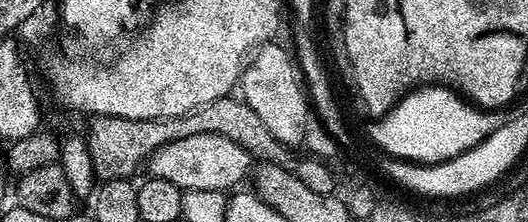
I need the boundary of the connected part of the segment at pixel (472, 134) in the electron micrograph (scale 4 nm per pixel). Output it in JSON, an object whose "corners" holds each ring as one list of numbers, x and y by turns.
{"corners":[[425,85,413,89,408,100,401,100,385,114,383,120,373,125,376,141,391,157,413,161,417,164,438,163,452,160,468,149,481,144,494,130,500,129,508,119,502,110,477,108,458,92,443,85]]}

